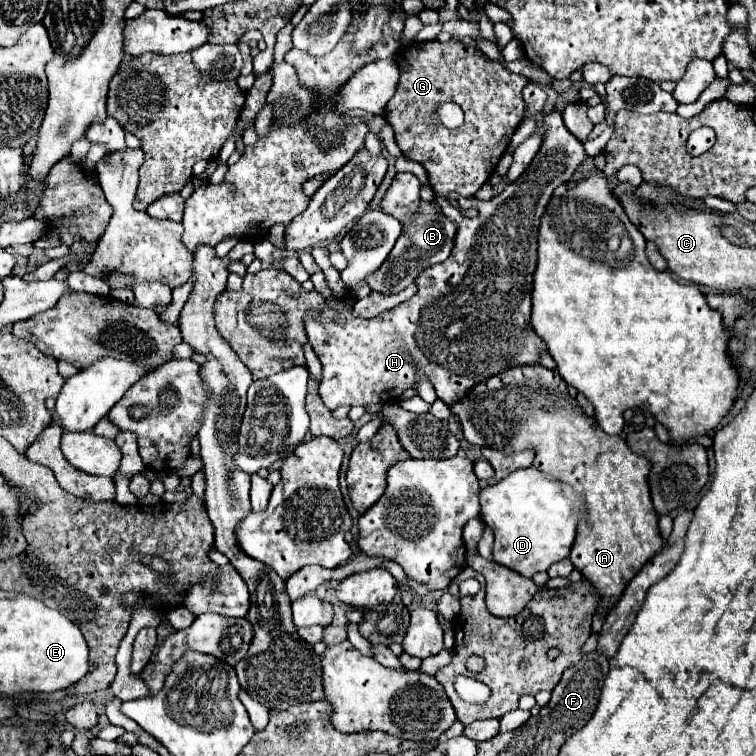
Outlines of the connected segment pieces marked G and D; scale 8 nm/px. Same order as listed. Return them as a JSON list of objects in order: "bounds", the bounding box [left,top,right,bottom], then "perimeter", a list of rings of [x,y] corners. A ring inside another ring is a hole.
[{"bounds":[383,40,529,198],"perimeter":[[[439,40],[411,42],[399,48],[393,58],[401,70],[401,78],[383,116],[395,130],[397,146],[403,156],[425,166],[435,196],[457,192],[473,198],[493,174],[523,120],[525,102],[521,90],[529,80],[509,72],[501,62],[489,60],[475,46],[459,40],[445,44]],[[443,102],[455,102],[463,108],[465,124],[461,128],[447,130],[437,124],[431,112]]]},{"bounds":[479,466,581,578],"perimeter":[[[531,466],[479,490],[479,500],[481,520],[495,534],[493,560],[497,564],[531,578],[535,572],[545,572],[551,564],[569,556],[581,518],[581,500],[569,486],[545,478]]]}]

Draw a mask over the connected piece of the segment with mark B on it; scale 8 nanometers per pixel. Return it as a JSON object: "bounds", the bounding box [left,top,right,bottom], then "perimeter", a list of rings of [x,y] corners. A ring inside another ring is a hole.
{"bounds":[365,212,455,294],"perimeter":[[[419,212],[411,218],[411,224],[403,224],[403,234],[395,242],[395,248],[391,250],[387,260],[365,278],[365,282],[369,284],[371,290],[383,292],[383,294],[405,290],[409,284],[413,284],[413,280],[417,278],[419,272],[423,272],[431,264],[447,260],[453,250],[453,242],[455,242],[455,224],[453,222],[449,222],[439,212],[433,212],[433,214]]]}

